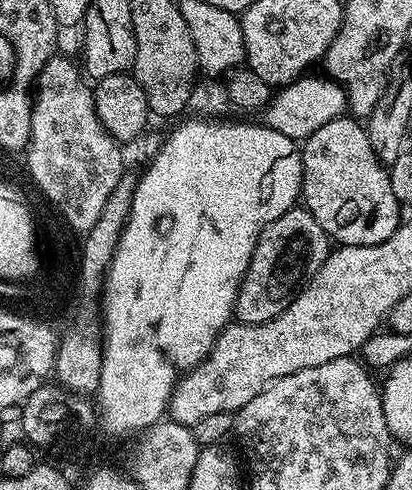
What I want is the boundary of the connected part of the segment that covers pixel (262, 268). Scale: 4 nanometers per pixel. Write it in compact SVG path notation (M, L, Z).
M305 207L289 208L283 216L276 218L276 222L267 226L256 242L250 265L242 285L238 287L238 297L234 299L234 316L244 324L263 324L276 318L293 302L299 291L306 259L310 256L311 269L314 270L326 260L326 244L328 240L322 228Z

